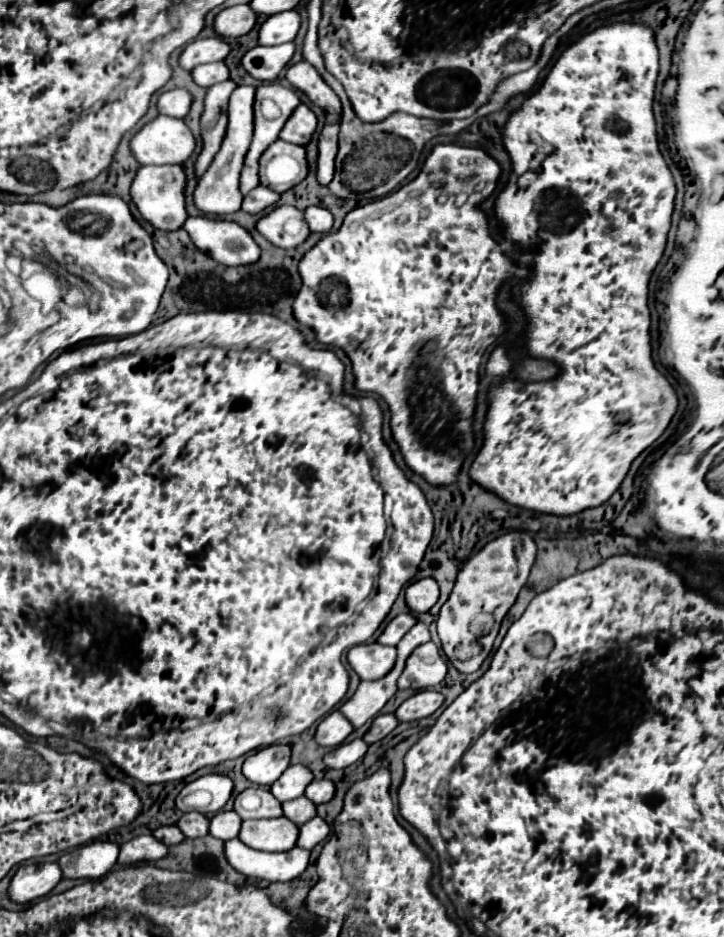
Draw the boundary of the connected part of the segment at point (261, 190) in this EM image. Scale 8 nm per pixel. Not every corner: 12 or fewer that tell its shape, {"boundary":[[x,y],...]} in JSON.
{"boundary":[[256,186],[244,196],[244,212],[262,212],[276,204],[280,194]]}

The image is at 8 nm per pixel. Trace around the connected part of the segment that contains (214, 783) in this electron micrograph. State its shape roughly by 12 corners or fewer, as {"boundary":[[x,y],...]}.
{"boundary":[[206,774],[186,784],[175,804],[182,812],[216,814],[234,782]]}

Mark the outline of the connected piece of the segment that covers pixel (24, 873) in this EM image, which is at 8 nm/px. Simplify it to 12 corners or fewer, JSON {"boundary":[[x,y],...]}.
{"boundary":[[58,862],[20,866],[8,896],[26,904],[60,880]]}

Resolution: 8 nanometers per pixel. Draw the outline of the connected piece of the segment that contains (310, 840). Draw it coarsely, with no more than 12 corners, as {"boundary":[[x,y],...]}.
{"boundary":[[320,816],[300,826],[300,848],[326,840],[330,826]]}

